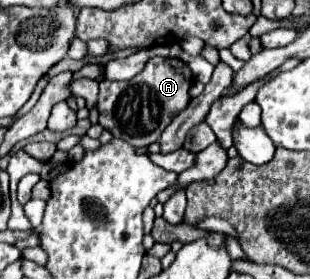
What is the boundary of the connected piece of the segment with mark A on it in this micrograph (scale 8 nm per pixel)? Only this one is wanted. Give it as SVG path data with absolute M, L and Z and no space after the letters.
M153 57L147 61L145 69L129 81L101 81L97 101L99 123L109 129L113 137L137 149L145 149L155 143L173 117L189 105L193 78L190 68L181 59Z

